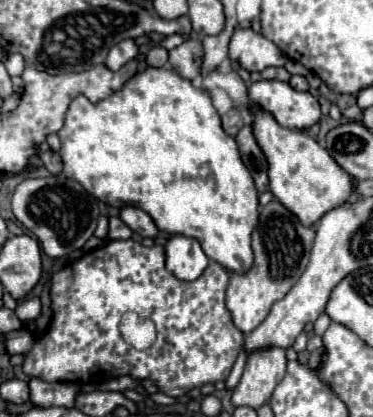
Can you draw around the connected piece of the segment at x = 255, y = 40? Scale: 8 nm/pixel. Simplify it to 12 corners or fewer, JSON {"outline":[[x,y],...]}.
{"outline":[[237,27],[229,58],[249,73],[287,57],[251,28]]}

